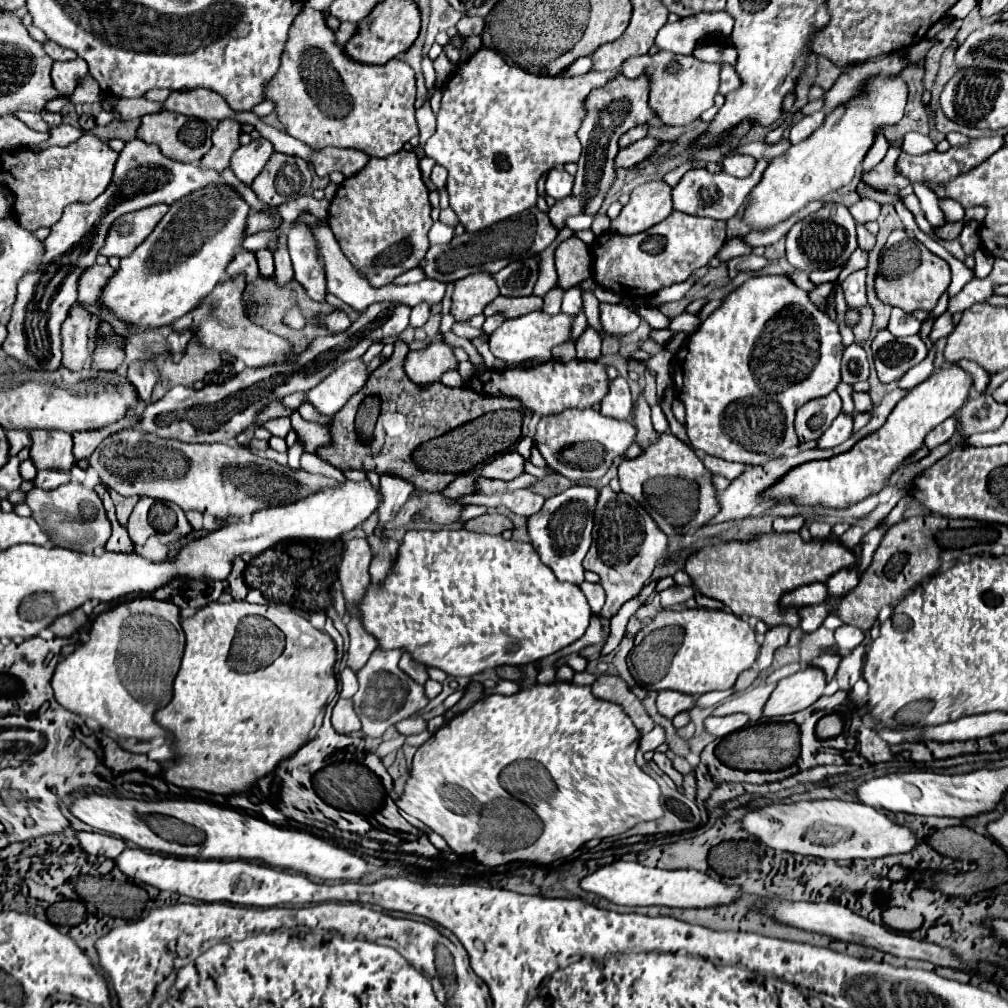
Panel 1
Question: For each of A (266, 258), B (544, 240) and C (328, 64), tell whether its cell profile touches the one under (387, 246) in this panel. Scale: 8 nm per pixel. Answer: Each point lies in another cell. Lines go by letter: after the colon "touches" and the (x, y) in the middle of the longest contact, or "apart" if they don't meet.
A: apart
B: touches (424, 256)
C: touches (386, 156)

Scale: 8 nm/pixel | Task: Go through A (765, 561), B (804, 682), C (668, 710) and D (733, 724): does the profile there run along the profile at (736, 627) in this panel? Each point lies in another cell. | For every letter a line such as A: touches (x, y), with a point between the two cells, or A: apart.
A: touches (737, 615)
B: apart
C: touches (678, 691)
D: apart

